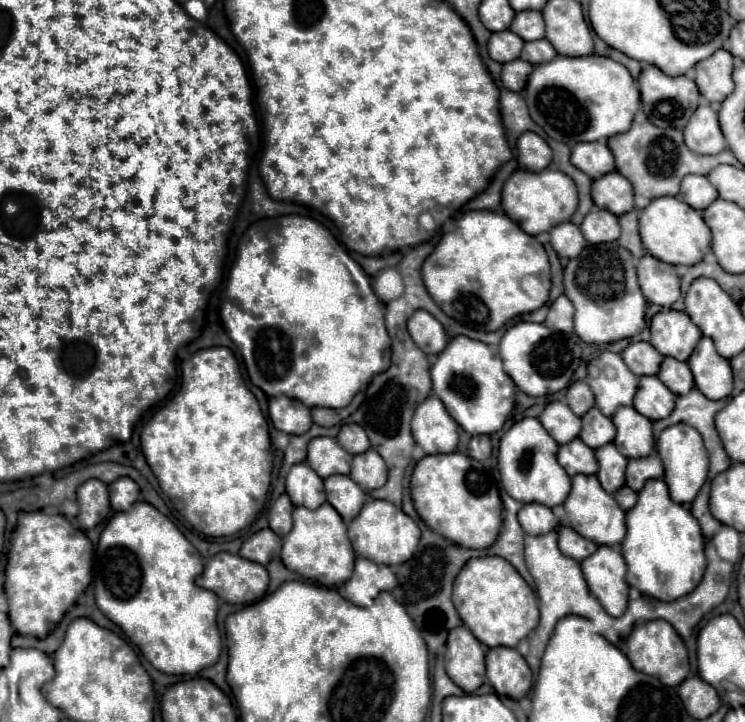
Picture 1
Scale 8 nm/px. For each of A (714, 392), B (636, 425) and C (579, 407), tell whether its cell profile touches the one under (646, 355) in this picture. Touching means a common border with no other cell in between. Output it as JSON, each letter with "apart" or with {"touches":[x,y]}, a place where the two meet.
{"A":"apart","B":"apart","C":"apart"}

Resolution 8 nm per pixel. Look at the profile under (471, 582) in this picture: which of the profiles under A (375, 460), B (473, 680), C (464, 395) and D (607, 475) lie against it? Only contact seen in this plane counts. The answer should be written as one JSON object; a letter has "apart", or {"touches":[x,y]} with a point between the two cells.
{"A":"apart","B":{"touches":[473,633]},"C":"apart","D":"apart"}

